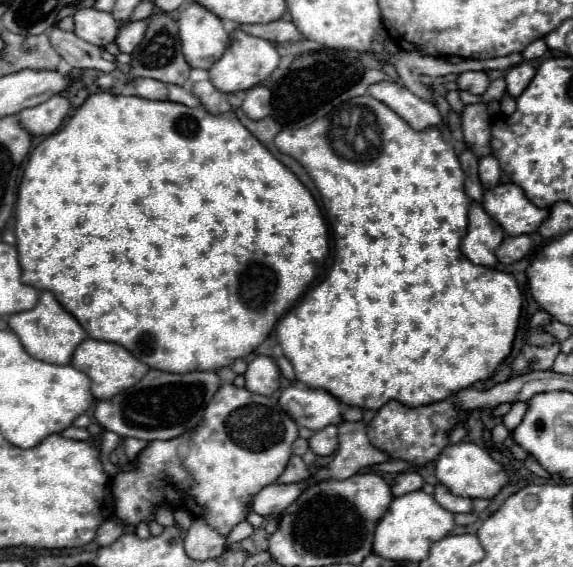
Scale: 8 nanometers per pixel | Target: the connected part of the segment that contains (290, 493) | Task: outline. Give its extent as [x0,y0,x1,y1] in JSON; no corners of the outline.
[250,483,306,517]

